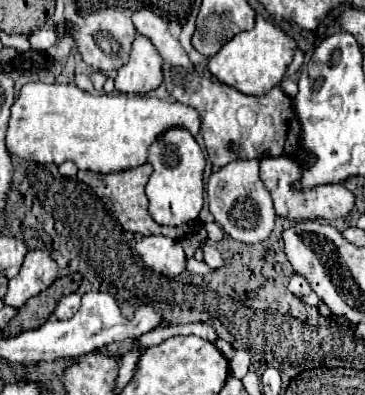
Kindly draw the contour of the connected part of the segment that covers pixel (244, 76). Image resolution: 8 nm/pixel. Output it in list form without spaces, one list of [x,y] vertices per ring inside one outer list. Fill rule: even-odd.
[[[256,17],[256,25],[250,31],[242,31],[232,37],[214,57],[210,57],[208,71],[224,85],[238,89],[244,95],[266,95],[272,87],[280,85],[286,75],[286,67],[290,65],[296,51],[296,43],[292,37],[282,33],[274,23]]]

